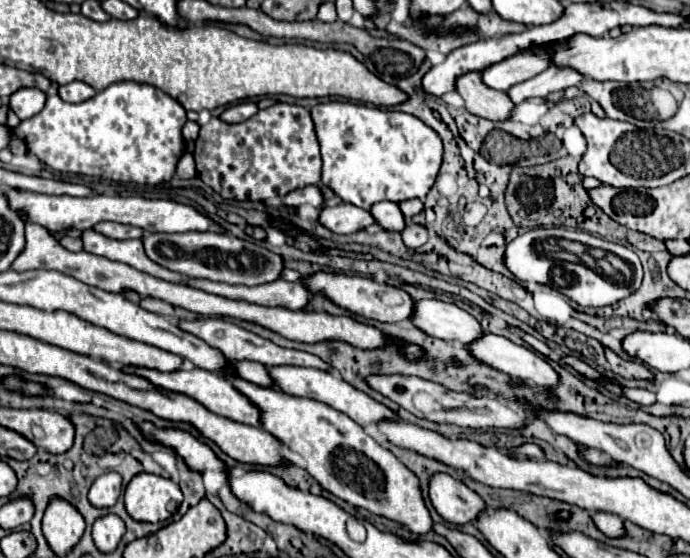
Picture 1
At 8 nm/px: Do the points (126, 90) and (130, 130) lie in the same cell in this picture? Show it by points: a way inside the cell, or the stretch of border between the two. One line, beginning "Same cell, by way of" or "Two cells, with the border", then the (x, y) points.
Same cell, by way of (134, 90)

